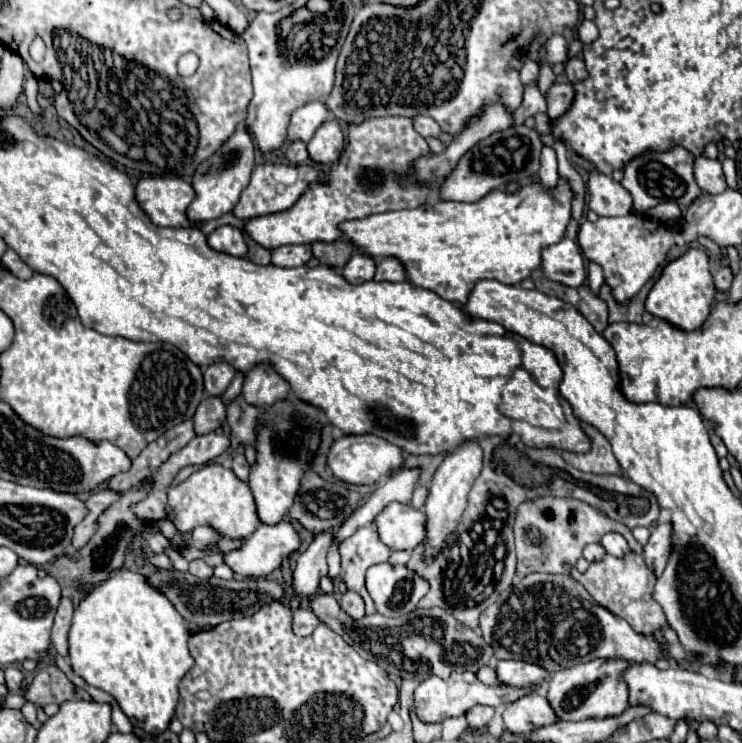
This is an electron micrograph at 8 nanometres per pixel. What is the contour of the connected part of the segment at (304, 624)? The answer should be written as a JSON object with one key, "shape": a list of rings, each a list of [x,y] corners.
{"shape":[[[307,608],[293,610],[293,632],[297,636],[309,636],[317,628],[317,624],[319,624],[319,620],[311,610],[307,610]]]}

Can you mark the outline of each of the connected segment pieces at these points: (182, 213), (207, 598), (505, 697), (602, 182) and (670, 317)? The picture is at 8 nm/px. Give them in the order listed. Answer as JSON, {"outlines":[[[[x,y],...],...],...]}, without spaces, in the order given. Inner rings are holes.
{"outlines":[[[[143,178],[135,188],[137,202],[153,224],[167,228],[201,228],[203,222],[191,222],[187,208],[195,190],[181,178]]],[[[159,570],[153,576],[149,576],[149,582],[161,590],[181,612],[181,616],[189,622],[191,630],[195,632],[199,626],[217,626],[225,620],[233,618],[247,618],[255,614],[261,606],[275,602],[275,600],[285,600],[287,594],[283,586],[275,580],[269,578],[245,578],[245,580],[221,580],[221,578],[207,578],[201,580],[189,572],[179,572],[179,570]]],[[[453,672],[449,680],[441,680],[437,676],[429,676],[415,688],[415,712],[421,722],[439,724],[449,716],[463,716],[475,704],[487,704],[497,708],[503,702],[513,702],[533,688],[511,688],[511,686],[485,686],[473,672]]],[[[591,170],[587,190],[589,190],[589,208],[599,216],[609,218],[633,212],[633,202],[629,192],[619,182],[613,182],[599,170]]],[[[689,248],[683,256],[671,260],[661,270],[661,276],[655,280],[645,300],[645,308],[653,316],[663,318],[671,322],[673,326],[679,326],[683,330],[695,330],[707,320],[711,304],[715,302],[715,294],[717,290],[715,290],[713,276],[709,270],[709,256],[699,248]]]]}

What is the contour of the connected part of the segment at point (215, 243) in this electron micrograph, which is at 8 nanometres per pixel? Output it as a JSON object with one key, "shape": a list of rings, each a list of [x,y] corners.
{"shape":[[[221,226],[221,228],[217,228],[215,232],[209,234],[207,242],[217,252],[225,252],[225,254],[237,256],[237,258],[247,256],[247,244],[245,244],[243,232],[239,228]]]}

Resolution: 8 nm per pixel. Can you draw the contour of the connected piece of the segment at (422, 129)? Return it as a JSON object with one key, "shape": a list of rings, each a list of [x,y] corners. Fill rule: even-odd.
{"shape":[[[415,116],[413,124],[415,124],[415,130],[423,138],[439,138],[443,134],[441,128],[439,128],[439,124],[433,118],[429,118],[429,116]]]}

